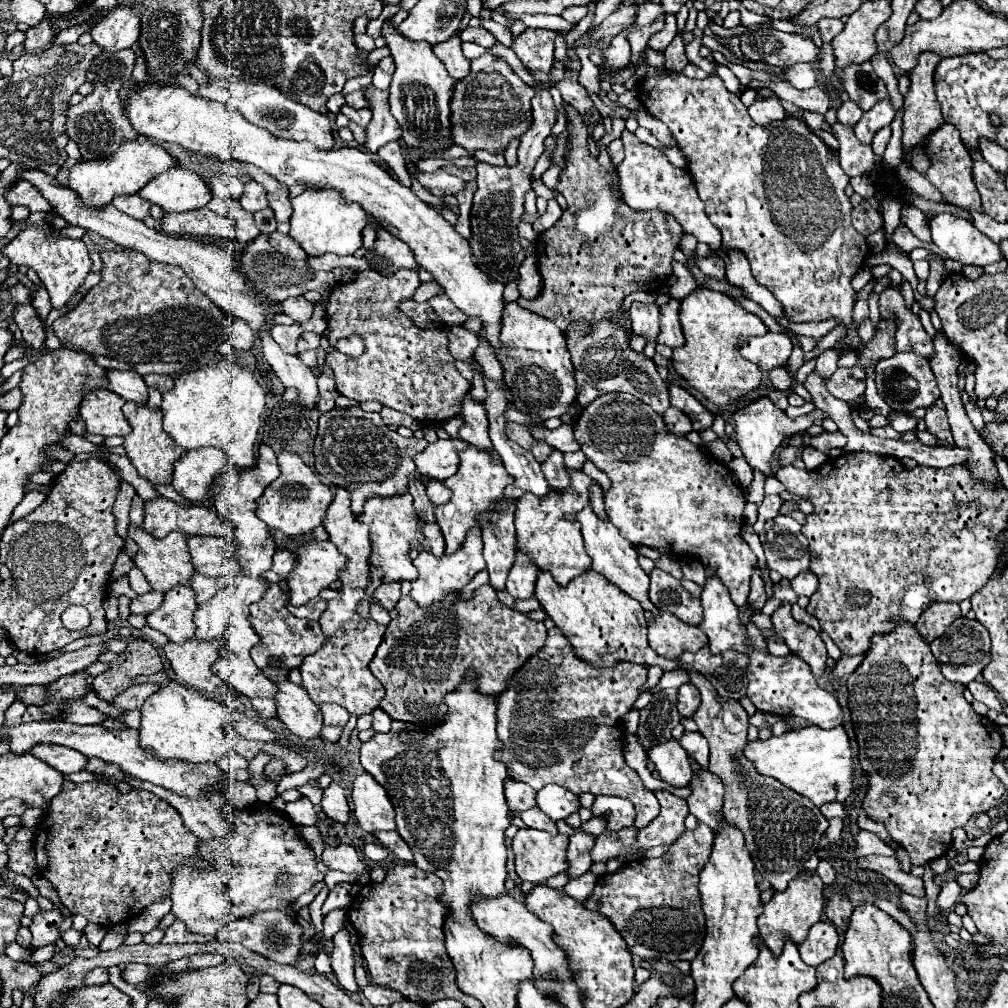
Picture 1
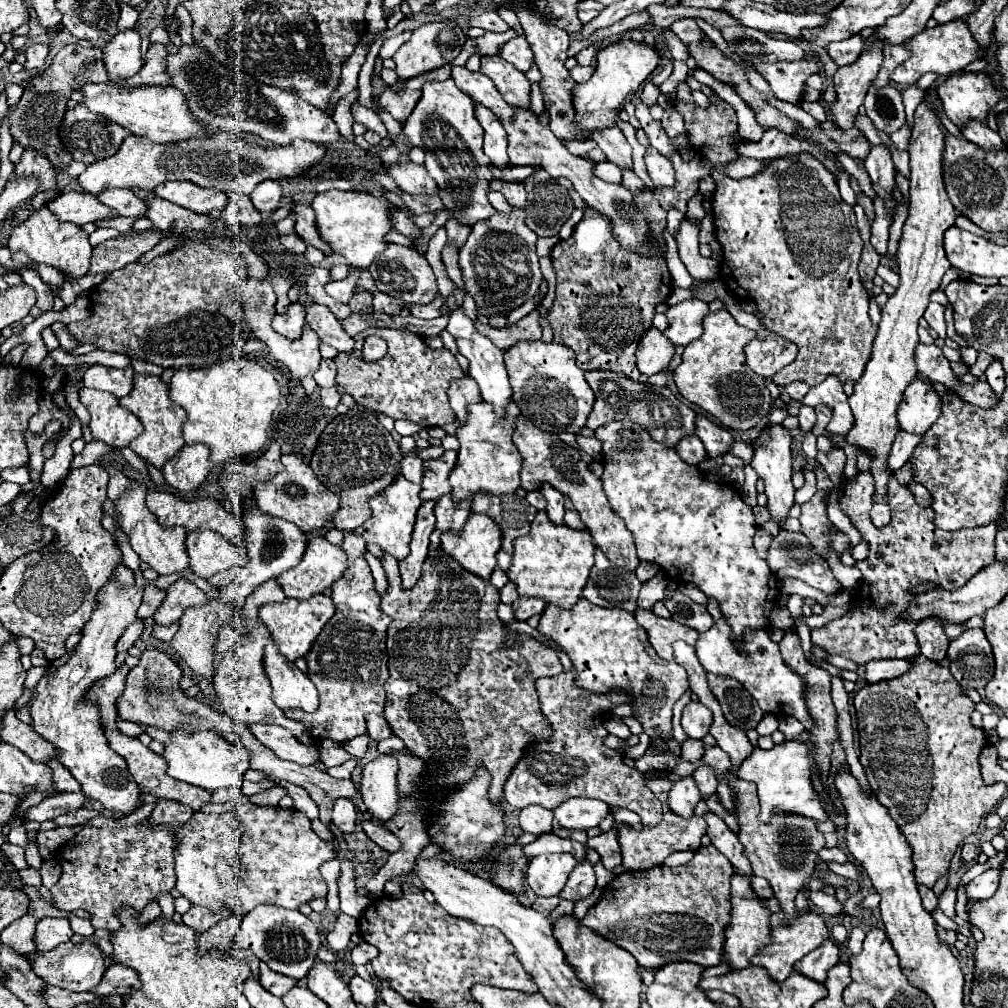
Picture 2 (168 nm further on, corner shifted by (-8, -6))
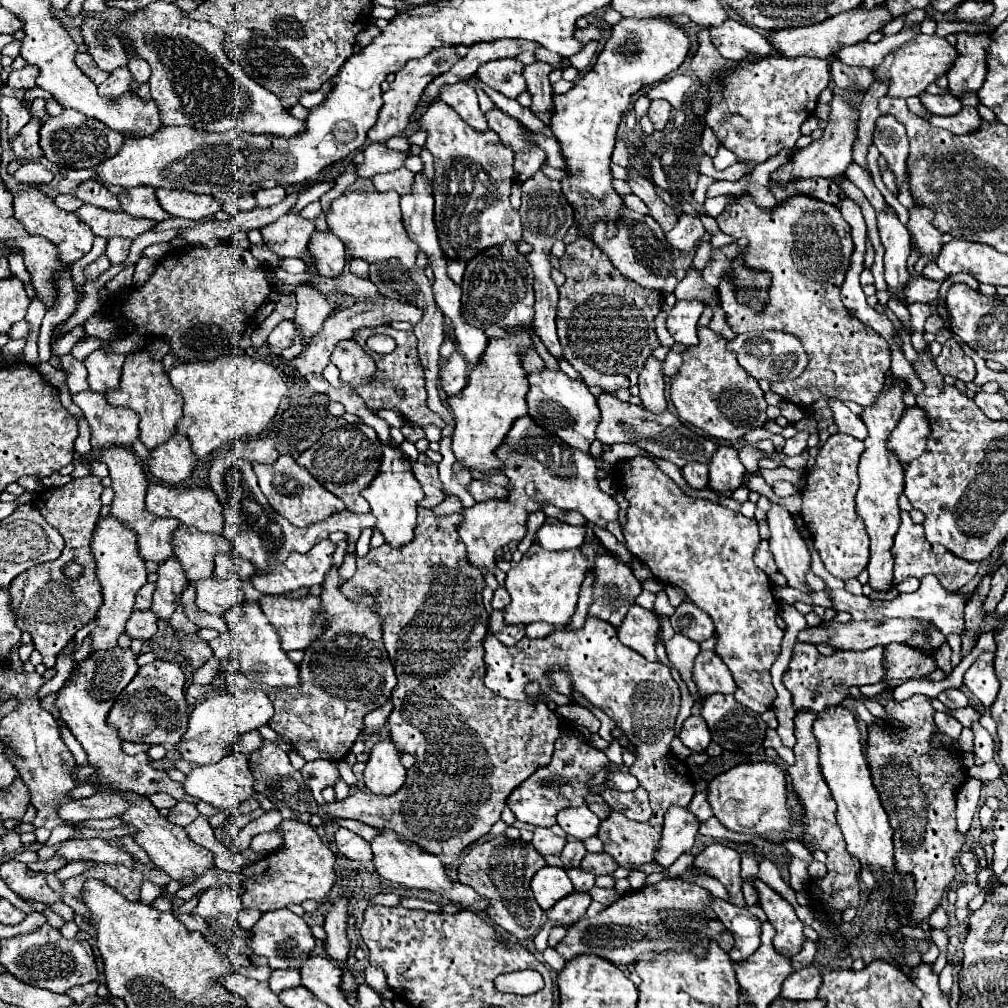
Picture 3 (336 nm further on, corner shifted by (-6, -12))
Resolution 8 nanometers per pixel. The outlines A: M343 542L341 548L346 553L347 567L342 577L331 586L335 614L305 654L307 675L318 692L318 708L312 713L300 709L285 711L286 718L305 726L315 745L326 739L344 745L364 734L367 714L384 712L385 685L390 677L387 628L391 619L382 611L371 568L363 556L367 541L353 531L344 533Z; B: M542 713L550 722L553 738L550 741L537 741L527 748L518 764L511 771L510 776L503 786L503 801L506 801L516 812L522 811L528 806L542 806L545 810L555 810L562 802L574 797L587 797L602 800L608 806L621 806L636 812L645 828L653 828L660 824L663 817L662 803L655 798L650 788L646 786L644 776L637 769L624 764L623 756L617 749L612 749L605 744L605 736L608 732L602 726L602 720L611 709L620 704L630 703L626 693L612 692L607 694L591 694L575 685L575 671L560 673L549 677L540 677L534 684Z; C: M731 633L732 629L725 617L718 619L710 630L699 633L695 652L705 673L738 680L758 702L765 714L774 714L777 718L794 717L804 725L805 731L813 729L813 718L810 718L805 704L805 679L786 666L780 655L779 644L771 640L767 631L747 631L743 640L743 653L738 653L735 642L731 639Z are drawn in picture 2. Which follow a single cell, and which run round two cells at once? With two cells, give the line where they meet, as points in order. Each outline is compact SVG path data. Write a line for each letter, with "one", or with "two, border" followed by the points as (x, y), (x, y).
A: one
B: one
C: one

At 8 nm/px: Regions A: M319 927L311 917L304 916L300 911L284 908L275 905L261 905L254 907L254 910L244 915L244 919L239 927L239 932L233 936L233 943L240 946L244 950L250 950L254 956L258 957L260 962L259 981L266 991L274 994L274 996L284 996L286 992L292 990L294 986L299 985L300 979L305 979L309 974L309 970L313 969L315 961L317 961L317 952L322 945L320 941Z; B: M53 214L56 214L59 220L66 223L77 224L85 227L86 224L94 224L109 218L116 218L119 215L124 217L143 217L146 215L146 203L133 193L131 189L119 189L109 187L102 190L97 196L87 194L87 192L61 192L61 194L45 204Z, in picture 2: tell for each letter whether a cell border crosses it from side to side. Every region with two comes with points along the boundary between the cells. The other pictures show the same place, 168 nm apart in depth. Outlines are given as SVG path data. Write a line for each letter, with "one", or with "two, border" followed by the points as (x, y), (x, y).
A: two, border (261, 962), (265, 962), (275, 971), (295, 978), (298, 981)
B: two, border (96, 196), (99, 201), (113, 208), (118, 215)

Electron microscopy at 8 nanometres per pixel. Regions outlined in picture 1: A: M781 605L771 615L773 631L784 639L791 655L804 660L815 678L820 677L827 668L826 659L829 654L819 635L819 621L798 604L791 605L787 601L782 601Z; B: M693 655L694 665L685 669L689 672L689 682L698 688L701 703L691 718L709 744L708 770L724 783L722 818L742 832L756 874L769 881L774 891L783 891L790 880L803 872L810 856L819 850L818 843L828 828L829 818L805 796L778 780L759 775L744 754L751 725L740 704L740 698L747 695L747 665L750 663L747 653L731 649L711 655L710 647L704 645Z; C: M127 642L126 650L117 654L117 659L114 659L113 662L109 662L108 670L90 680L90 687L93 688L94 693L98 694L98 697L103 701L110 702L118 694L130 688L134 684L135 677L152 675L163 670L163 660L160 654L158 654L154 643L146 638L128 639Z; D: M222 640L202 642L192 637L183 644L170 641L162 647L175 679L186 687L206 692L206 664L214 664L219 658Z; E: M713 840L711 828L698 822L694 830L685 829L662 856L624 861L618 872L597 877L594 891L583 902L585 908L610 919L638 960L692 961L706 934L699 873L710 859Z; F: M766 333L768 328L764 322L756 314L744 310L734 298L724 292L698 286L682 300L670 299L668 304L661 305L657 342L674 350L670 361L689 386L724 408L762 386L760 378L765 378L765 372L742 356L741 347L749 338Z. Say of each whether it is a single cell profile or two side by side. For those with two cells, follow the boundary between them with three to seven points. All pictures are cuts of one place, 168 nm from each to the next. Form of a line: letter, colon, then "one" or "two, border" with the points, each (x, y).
A: two, border (791, 605), (790, 613), (796, 619), (811, 625), (819, 632)
B: two, border (693, 666), (710, 682), (719, 695), (723, 698), (739, 701)
C: one
D: one
E: one
F: two, border (680, 300), (678, 319), (684, 343), (673, 349)

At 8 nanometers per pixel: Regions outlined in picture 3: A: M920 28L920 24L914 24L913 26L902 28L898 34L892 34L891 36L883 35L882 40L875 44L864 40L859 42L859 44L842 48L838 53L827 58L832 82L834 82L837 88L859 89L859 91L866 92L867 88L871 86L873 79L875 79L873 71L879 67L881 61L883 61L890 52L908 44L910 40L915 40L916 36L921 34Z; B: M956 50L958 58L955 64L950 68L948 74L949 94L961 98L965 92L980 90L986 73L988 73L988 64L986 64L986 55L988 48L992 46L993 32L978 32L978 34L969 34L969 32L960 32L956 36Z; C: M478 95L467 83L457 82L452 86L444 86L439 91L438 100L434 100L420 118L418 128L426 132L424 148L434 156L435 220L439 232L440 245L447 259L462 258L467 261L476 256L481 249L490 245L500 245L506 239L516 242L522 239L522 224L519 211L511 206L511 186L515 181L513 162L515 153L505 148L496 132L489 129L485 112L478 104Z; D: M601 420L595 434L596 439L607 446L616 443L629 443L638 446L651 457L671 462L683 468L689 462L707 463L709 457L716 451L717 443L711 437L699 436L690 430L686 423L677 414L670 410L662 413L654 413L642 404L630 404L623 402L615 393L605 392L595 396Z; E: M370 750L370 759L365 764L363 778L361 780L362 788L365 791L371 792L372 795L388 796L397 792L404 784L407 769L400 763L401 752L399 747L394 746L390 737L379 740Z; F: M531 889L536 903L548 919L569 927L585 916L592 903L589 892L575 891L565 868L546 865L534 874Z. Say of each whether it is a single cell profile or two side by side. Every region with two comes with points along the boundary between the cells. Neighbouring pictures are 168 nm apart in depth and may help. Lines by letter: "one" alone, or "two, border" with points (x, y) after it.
A: two, border (834, 55), (845, 63), (863, 65), (873, 70)
B: one
C: two, border (438, 98), (443, 99), (476, 129), (489, 129)
D: one
E: one
F: two, border (575, 891), (562, 896), (546, 912)

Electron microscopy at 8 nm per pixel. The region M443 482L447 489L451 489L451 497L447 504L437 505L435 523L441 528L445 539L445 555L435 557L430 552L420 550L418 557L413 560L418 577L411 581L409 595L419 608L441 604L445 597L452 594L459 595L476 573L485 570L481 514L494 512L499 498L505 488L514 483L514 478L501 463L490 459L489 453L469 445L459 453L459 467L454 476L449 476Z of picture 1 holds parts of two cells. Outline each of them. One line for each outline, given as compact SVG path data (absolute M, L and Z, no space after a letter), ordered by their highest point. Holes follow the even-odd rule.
M469 445L459 453L459 467L454 476L443 482L447 489L451 489L451 497L447 504L437 505L435 523L441 528L445 539L445 556L451 556L464 544L470 529L481 529L481 514L494 512L499 498L505 488L514 483L514 478L501 463L490 459L489 453Z
M473 528L468 531L466 541L461 548L453 552L451 556L435 557L430 552L419 551L413 564L418 569L418 577L411 581L410 597L419 608L428 608L435 604L441 604L445 597L452 594L460 594L462 588L470 583L476 573L485 570L486 563L483 558L483 540L481 529Z

